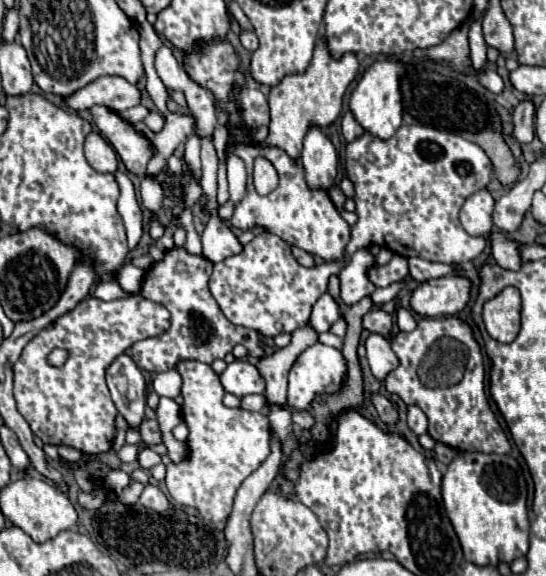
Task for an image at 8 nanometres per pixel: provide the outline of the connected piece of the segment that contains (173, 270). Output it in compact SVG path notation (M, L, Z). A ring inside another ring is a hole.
M184 235L174 241L174 247L164 253L162 261L156 261L144 275L140 295L164 305L170 311L170 329L162 335L148 337L144 341L136 341L130 347L130 355L136 365L150 373L162 373L168 369L176 369L180 361L202 361L212 363L216 359L224 359L236 345L244 345L248 355L262 359L264 349L260 345L260 335L254 329L232 325L224 313L220 311L216 299L208 289L208 281L212 275L214 263L208 261L202 253L192 255L184 247Z

